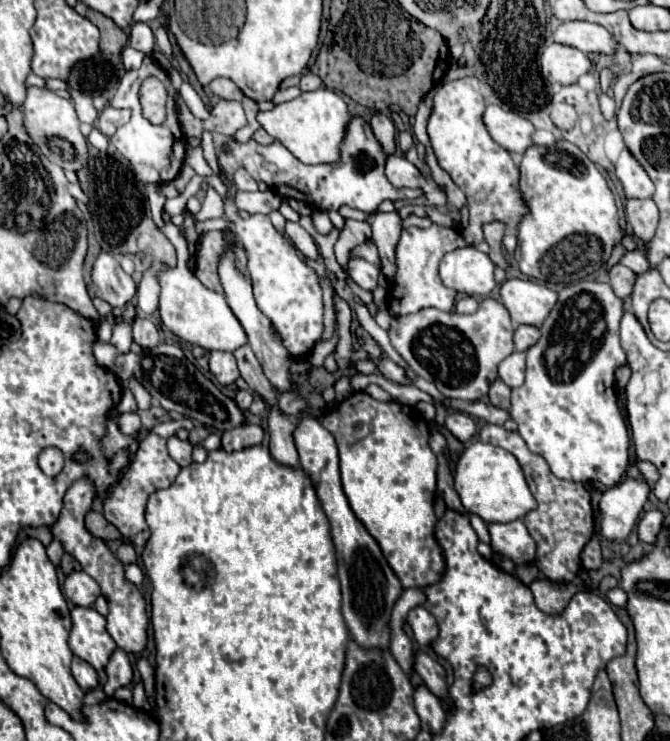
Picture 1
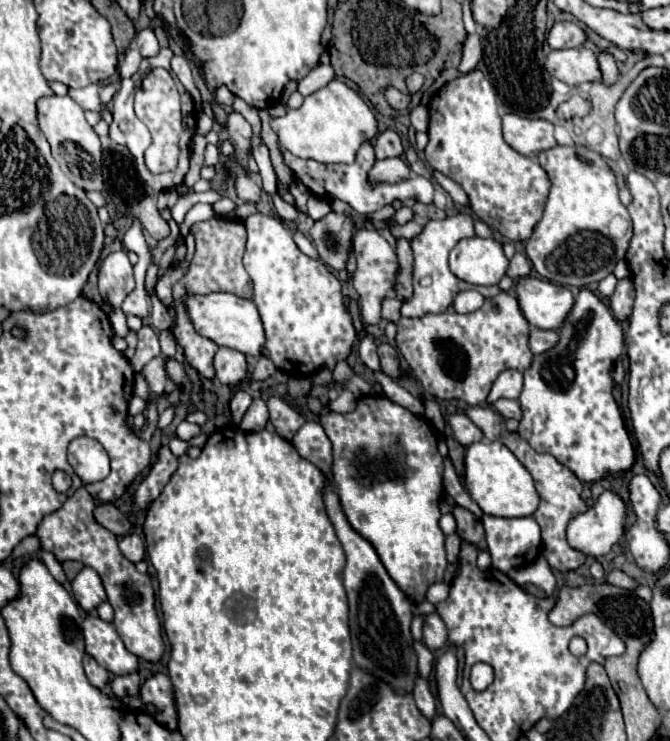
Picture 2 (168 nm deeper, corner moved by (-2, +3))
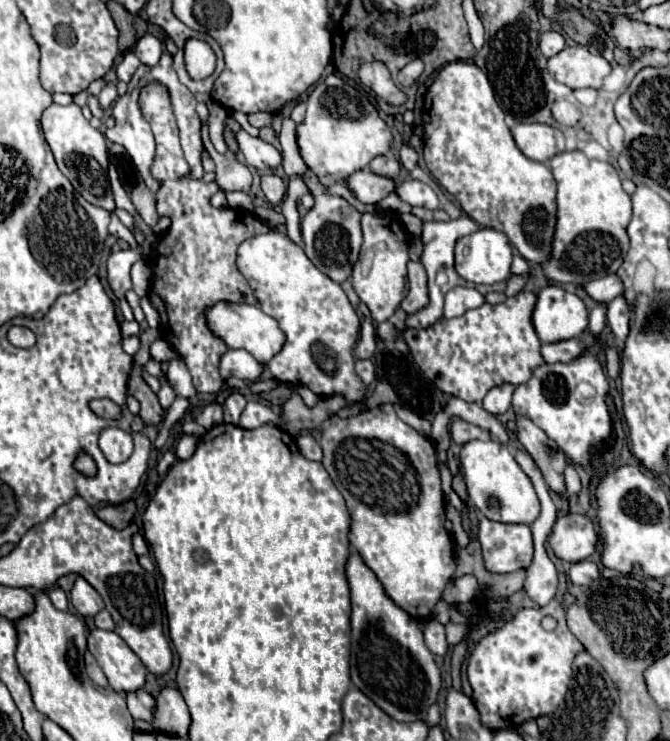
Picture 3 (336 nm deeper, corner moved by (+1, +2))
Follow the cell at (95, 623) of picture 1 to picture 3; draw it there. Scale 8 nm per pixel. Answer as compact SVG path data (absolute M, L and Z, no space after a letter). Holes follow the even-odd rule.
M93 629L87 643L91 655L97 659L115 691L129 693L143 689L147 669L115 631Z

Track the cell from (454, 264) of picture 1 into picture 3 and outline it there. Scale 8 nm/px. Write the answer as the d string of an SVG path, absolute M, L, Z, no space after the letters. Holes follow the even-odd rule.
M483 227L483 229L475 231L473 235L461 237L455 247L455 269L463 279L467 279L471 283L493 285L493 283L507 279L511 275L511 271L509 271L511 261L513 261L513 249L511 249L509 237L503 231L497 231L491 227Z

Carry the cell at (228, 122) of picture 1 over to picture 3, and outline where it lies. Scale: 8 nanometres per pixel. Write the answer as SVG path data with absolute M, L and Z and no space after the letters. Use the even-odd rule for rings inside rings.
M239 131L237 133L237 143L239 143L239 149L243 151L247 163L257 167L259 171L275 169L275 167L279 167L283 163L281 151L275 149L273 145L267 145L259 137L251 137L249 133Z

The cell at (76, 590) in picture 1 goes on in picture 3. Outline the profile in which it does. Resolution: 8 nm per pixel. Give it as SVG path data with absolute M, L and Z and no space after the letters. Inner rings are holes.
M77 577L69 599L71 599L75 611L83 617L95 617L97 611L101 611L105 607L101 595L83 577Z

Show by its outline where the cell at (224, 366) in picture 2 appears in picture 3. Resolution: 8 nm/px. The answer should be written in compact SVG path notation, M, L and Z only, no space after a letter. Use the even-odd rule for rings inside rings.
M229 349L221 357L221 375L223 379L237 377L243 381L257 381L263 373L263 363L259 363L251 353L245 349Z

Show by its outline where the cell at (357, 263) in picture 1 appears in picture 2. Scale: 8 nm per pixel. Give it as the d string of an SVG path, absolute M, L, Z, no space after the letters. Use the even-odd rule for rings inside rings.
M358 230L354 238L354 254L356 254L356 272L354 272L354 288L360 296L360 312L366 324L380 324L380 302L394 286L394 274L398 268L394 248L376 232L376 230Z

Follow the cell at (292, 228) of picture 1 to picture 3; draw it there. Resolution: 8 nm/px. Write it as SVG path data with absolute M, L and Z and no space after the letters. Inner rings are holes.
M273 173L271 175L261 175L261 189L263 189L263 193L265 193L265 197L271 205L279 205L285 197L285 191L287 191L285 183Z

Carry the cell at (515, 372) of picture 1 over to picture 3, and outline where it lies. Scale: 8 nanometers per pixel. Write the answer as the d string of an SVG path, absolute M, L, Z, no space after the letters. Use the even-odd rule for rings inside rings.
M499 385L493 387L481 401L483 409L491 415L501 415L511 407L511 395L513 395L515 387L513 385Z

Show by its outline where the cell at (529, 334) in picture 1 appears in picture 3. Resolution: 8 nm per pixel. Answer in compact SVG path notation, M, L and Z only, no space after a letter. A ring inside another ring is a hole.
M569 339L569 341L559 341L553 345L541 347L541 353L547 363L571 363L583 351L587 351L587 345L583 343L583 339Z

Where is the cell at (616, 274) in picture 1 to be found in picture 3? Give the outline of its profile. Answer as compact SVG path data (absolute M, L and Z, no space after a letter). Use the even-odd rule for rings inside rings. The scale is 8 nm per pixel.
M617 297L607 305L607 323L619 341L625 341L629 333L629 317L631 317L631 311L623 297Z

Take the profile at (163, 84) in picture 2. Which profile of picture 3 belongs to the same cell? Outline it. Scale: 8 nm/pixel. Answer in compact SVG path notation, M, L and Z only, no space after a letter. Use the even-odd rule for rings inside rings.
M149 83L141 91L141 109L149 121L157 155L153 161L153 177L161 183L157 197L157 213L169 217L171 225L157 241L155 249L147 257L147 265L153 271L153 281L149 289L151 305L159 313L161 337L179 353L185 361L193 385L199 393L217 393L225 383L219 373L219 361L227 353L225 341L215 337L207 325L205 311L219 301L229 303L257 303L253 289L247 279L239 273L235 265L237 247L259 233L269 231L263 223L249 211L235 211L231 207L213 207L211 197L219 191L217 183L205 183L203 179L189 179L189 165L183 159L179 145L179 131L169 103L169 93L159 83Z

